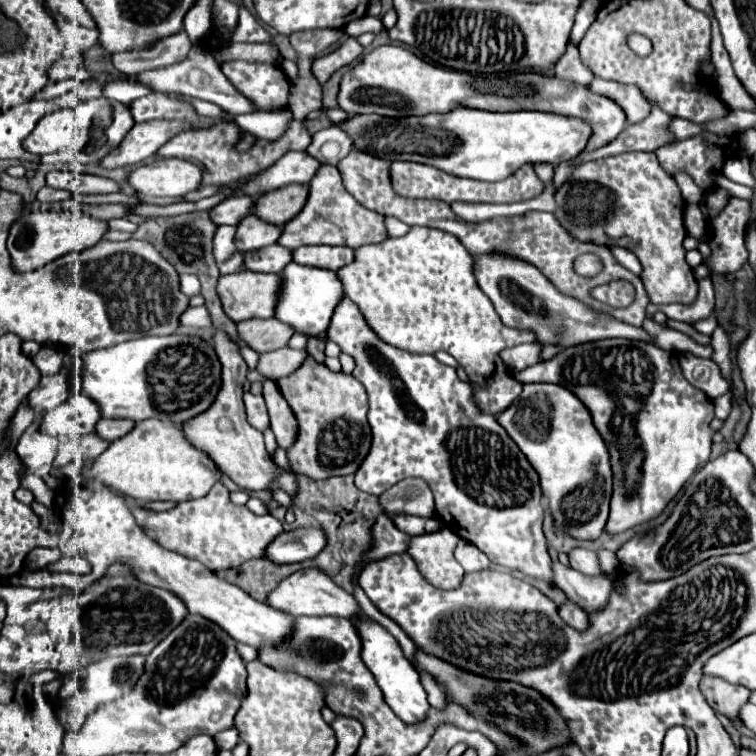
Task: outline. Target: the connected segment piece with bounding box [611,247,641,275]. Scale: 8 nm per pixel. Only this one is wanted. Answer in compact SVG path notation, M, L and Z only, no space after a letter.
M611 247L611 253L613 253L613 257L615 257L623 267L627 267L629 271L633 271L635 275L641 273L641 263L639 263L639 259L637 259L631 251L627 251L627 249L623 249L623 247Z

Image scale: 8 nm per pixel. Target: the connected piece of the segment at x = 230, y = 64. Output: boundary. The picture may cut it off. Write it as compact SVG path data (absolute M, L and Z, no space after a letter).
M227 61L221 65L225 77L243 93L257 111L273 111L287 107L289 79L279 65L251 63L251 61Z

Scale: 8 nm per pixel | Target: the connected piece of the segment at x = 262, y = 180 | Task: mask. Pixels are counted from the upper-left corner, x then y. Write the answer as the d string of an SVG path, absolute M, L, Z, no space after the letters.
M289 151L275 165L257 173L257 177L243 189L247 195L259 195L279 189L289 183L309 183L319 167L319 161L307 151Z

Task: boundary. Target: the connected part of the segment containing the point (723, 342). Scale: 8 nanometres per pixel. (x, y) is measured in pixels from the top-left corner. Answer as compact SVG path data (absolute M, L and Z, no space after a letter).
M719 323L717 329L711 335L711 347L713 347L713 355L711 359L719 365L723 377L727 377L727 381L733 383L733 355L731 355L731 345L729 345L729 333L727 329Z

